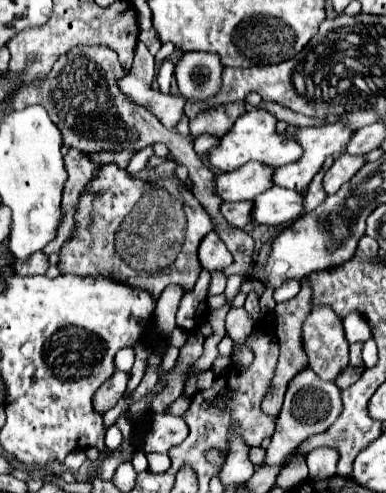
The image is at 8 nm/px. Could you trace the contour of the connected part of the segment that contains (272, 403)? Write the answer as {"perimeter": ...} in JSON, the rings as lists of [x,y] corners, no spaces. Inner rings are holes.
{"perimeter":[[[305,277],[301,281],[301,289],[299,293],[289,299],[289,301],[283,301],[275,307],[275,315],[277,315],[277,339],[279,339],[279,347],[281,347],[281,355],[279,355],[279,363],[277,363],[277,369],[275,369],[275,379],[273,379],[273,393],[265,397],[263,401],[263,411],[269,413],[269,415],[279,415],[279,409],[281,409],[281,403],[283,403],[283,395],[285,395],[285,389],[287,389],[287,383],[301,371],[307,367],[307,361],[305,361],[305,351],[301,349],[301,329],[303,329],[303,321],[307,319],[307,315],[311,313],[313,309],[313,289],[309,289],[309,279]]]}

